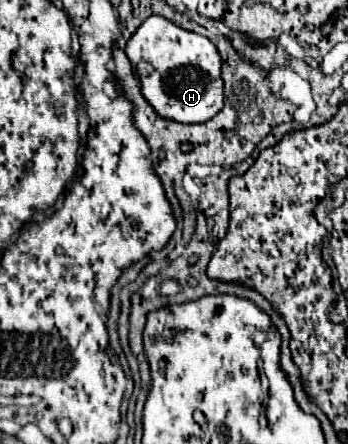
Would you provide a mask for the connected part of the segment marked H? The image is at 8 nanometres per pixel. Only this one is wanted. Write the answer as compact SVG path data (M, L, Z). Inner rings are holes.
M150 16L128 40L126 56L132 64L146 60L154 66L154 70L148 76L140 78L140 82L144 98L154 106L160 116L184 124L200 124L222 110L222 58L216 46L206 36L184 30L164 16Z

